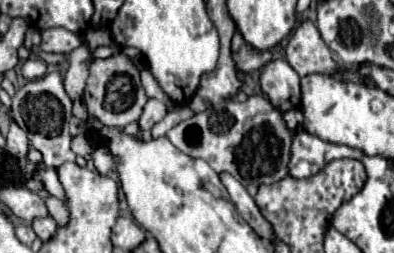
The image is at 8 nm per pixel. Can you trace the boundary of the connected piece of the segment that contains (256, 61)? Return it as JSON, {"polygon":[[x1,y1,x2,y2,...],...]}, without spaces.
{"polygon":[[236,33,234,39,232,39,232,59,234,59,236,67,242,73,252,73,252,71,258,71,260,67,264,67,266,63,270,63,272,61,272,53,270,51,252,49,244,41,244,37,240,33]]}

